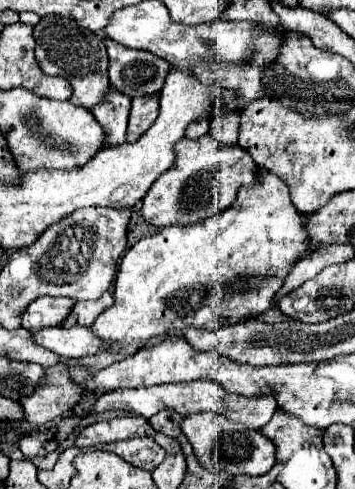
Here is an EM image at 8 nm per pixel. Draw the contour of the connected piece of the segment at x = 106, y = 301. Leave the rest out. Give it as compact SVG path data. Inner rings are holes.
M106 291L106 293L104 293L100 299L96 299L96 301L78 301L78 303L74 305L72 313L68 315L68 319L66 319L62 325L64 325L64 327L76 327L76 325L90 327L90 325L96 321L96 317L98 317L104 309L108 309L112 303L114 303L114 297L112 297L110 291Z

